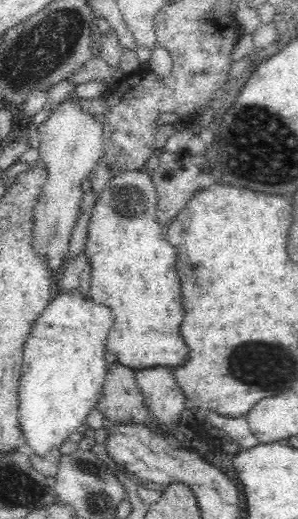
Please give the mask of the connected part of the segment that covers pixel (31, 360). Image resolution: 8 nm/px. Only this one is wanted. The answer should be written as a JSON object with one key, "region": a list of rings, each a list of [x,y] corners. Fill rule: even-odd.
{"region":[[[81,292],[58,293],[47,303],[25,341],[18,391],[19,425],[25,433],[27,451],[35,451],[37,455],[43,456],[52,448],[60,447],[69,440],[68,436],[72,432],[85,423],[85,418],[95,408],[108,371],[104,356],[114,318],[109,306],[95,303],[91,297],[85,299]]]}

